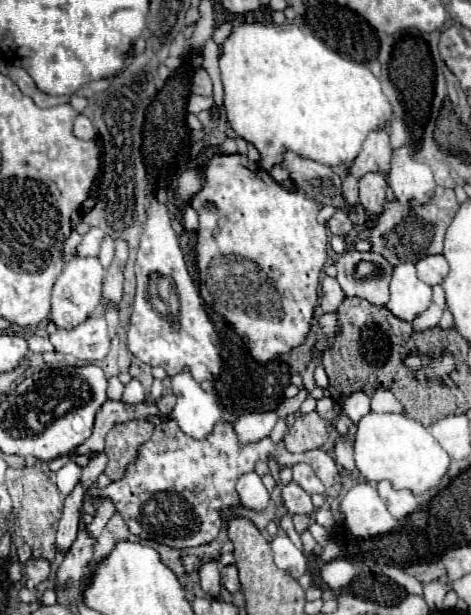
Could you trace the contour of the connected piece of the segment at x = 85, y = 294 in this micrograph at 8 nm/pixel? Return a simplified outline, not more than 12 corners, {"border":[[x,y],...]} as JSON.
{"border":[[70,257],[52,289],[50,319],[76,327],[102,299],[98,257]]}

